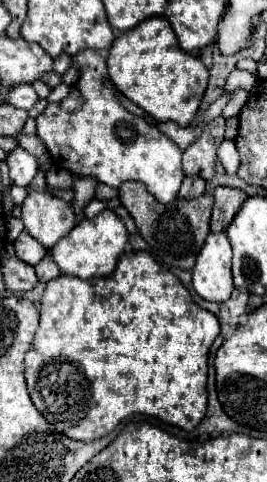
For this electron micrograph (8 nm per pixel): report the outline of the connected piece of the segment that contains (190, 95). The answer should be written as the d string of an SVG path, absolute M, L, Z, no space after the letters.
M163 17L145 19L119 35L107 57L107 73L115 87L143 111L157 121L173 121L181 127L191 125L209 79L203 61L179 47L173 27Z

